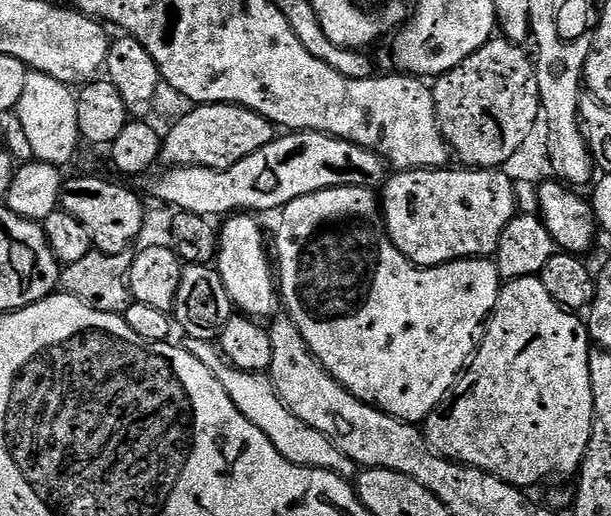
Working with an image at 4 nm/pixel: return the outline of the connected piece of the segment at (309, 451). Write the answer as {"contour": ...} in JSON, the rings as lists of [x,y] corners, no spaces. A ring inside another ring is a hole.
{"contour":[[[184,337],[181,345],[190,354],[197,356],[197,360],[201,360],[201,364],[205,364],[205,368],[209,368],[215,373],[217,380],[221,380],[221,388],[225,388],[225,392],[229,392],[229,400],[233,400],[233,404],[237,404],[237,412],[241,412],[241,416],[245,416],[245,420],[249,420],[257,428],[261,428],[261,432],[265,432],[265,436],[269,436],[273,448],[277,448],[277,452],[281,452],[281,456],[285,456],[285,460],[298,466],[318,467],[320,465],[319,450],[330,451],[332,449],[330,440],[321,432],[309,428],[309,424],[297,420],[297,416],[293,416],[293,412],[289,412],[289,408],[285,408],[281,396],[277,396],[275,386],[266,373],[254,374],[238,370],[223,357],[215,342]]]}

